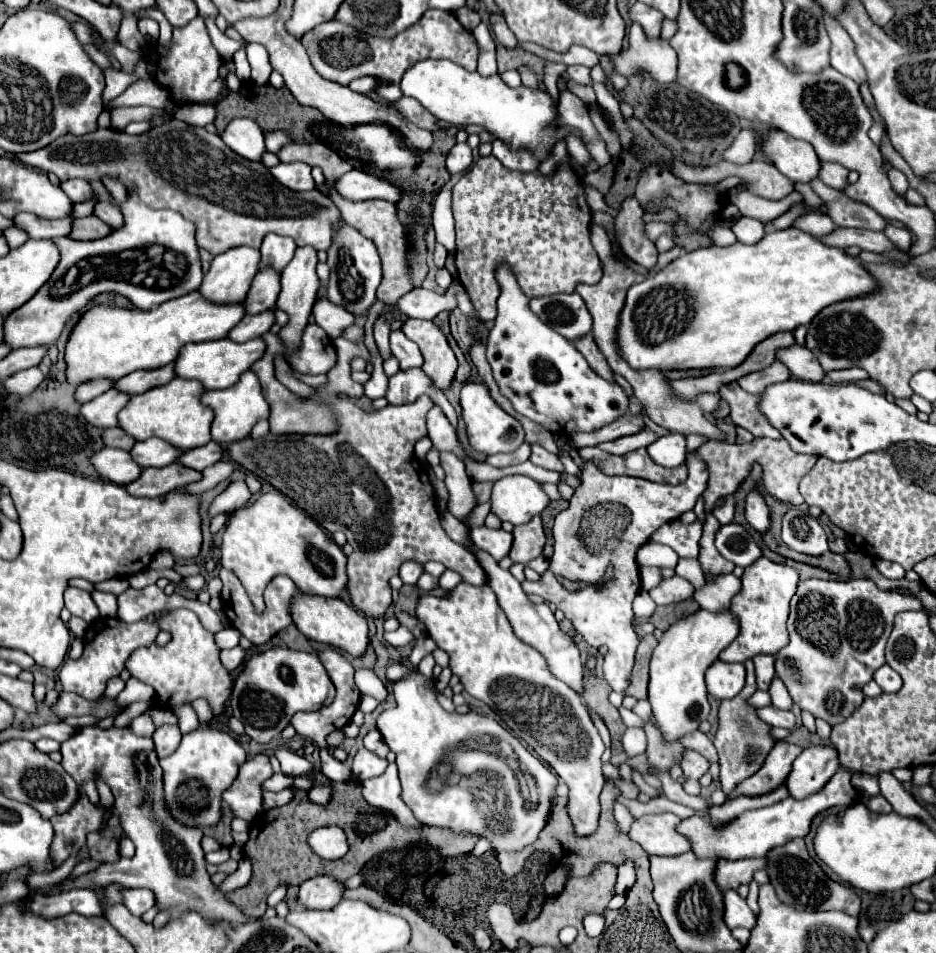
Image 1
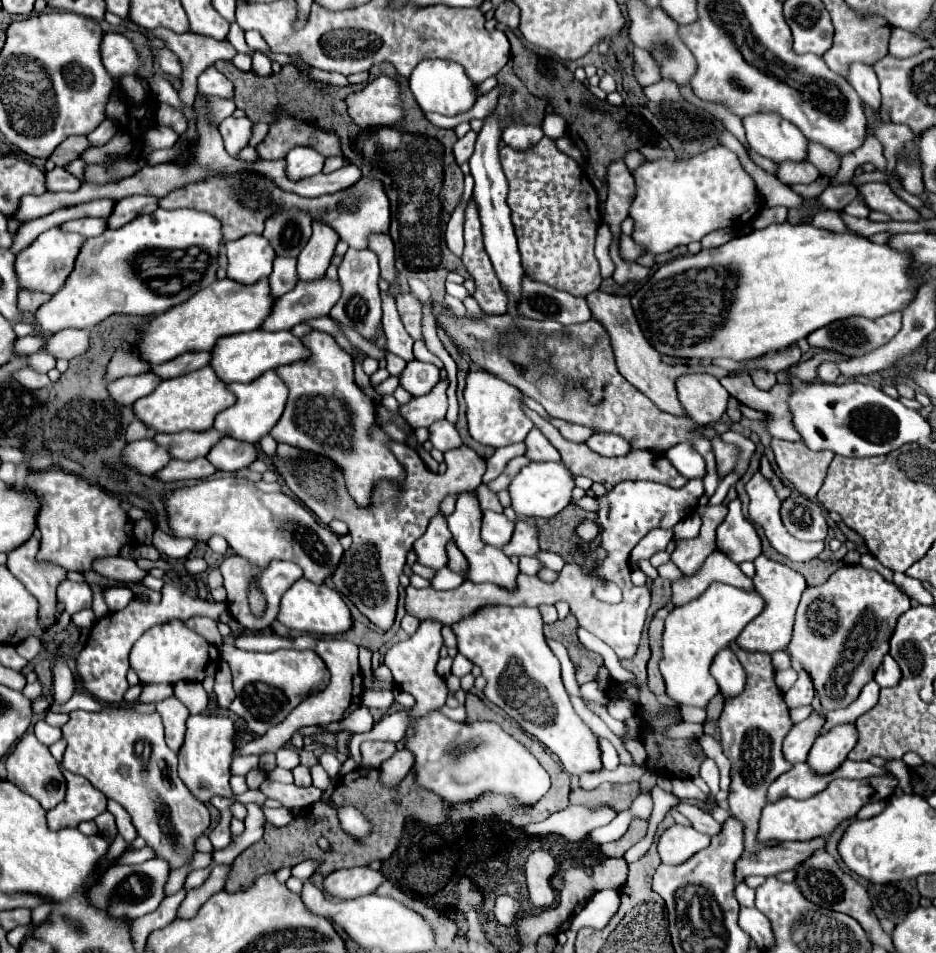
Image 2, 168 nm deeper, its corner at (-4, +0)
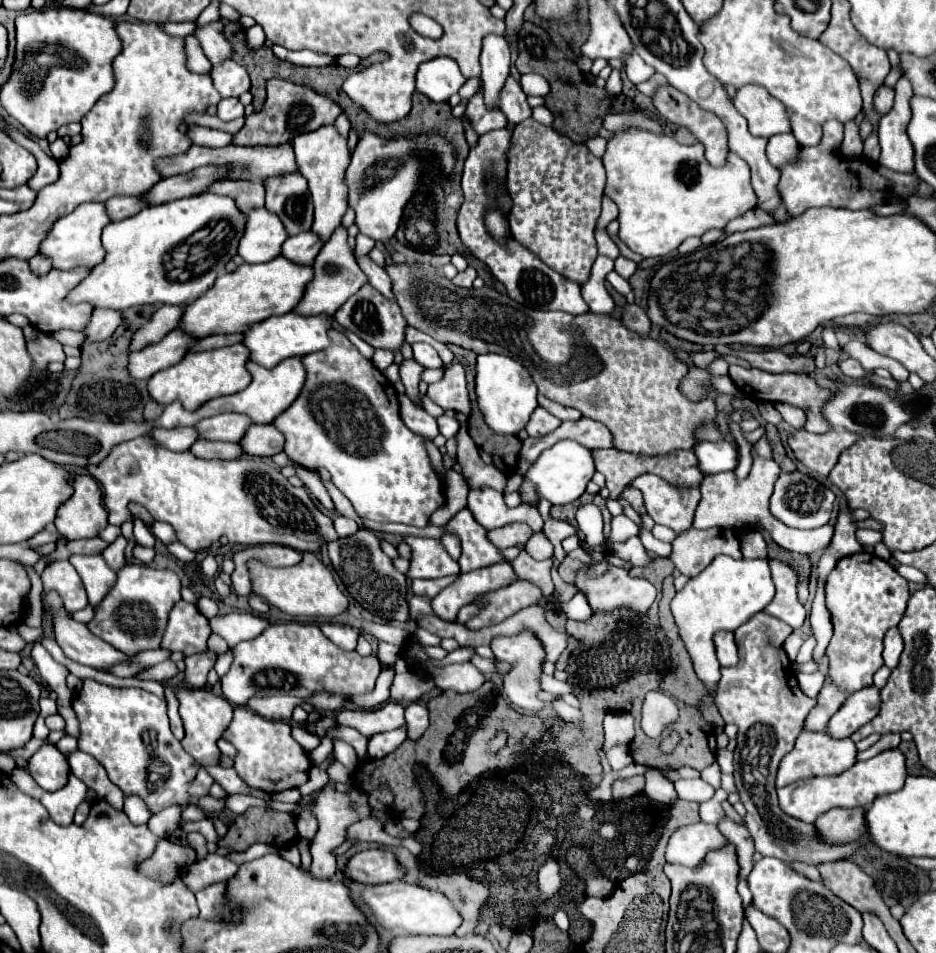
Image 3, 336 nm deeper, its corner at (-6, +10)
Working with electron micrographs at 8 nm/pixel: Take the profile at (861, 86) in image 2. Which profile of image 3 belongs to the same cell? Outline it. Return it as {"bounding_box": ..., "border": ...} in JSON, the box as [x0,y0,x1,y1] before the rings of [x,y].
{"bounding_box":[875,86,895,114],"border":[[[889,86],[877,88],[877,92],[875,92],[875,110],[881,112],[881,114],[887,114],[891,110],[893,96],[895,96],[895,92]]]}

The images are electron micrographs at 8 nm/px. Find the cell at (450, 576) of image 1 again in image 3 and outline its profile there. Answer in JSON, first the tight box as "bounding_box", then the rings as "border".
{"bounding_box":[405,536,459,579],"border":[[[407,536],[405,542],[413,550],[411,568],[407,576],[411,579],[435,579],[459,574],[459,564],[443,550],[439,540]]]}

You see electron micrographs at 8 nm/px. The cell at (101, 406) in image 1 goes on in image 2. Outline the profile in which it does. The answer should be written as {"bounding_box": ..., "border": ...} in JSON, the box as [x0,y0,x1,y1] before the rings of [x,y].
{"bounding_box":[109,372,161,406],"border":[[[153,372],[129,376],[129,378],[117,378],[117,382],[109,384],[109,394],[119,404],[127,406],[127,404],[133,404],[135,400],[151,394],[159,382],[161,382],[161,378],[157,378],[157,374],[153,374]]]}

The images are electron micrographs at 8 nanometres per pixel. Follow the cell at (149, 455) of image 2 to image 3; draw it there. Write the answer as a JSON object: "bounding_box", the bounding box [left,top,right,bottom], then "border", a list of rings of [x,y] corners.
{"bounding_box":[151,426,197,452],"border":[[[155,426],[151,436],[159,446],[173,450],[173,452],[185,452],[197,440],[195,428],[171,428],[171,430],[167,430],[167,428]]]}

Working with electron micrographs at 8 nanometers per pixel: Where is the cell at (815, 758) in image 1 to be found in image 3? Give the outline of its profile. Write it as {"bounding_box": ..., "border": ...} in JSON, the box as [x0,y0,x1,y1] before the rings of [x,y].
{"bounding_box":[827,686,879,740],"border":[[[867,686],[859,692],[853,692],[847,696],[845,704],[829,720],[827,734],[835,740],[851,738],[851,734],[857,732],[867,722],[871,722],[877,712],[879,712],[879,690],[877,688]]]}

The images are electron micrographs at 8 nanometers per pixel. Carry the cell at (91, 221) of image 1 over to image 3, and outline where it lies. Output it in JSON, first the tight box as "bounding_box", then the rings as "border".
{"bounding_box":[141,166,225,206],"border":[[[211,166],[211,168],[201,168],[199,172],[191,172],[191,176],[171,176],[171,178],[159,180],[153,188],[143,192],[141,198],[147,200],[149,206],[155,206],[155,204],[177,200],[177,198],[201,194],[209,184],[225,178],[223,172],[225,172],[223,168]]]}

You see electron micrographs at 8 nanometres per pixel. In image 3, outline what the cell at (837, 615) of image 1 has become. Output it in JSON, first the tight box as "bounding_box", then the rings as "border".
{"bounding_box":[825,552,907,694],"border":[[[859,552],[837,562],[825,586],[825,606],[831,612],[833,624],[833,638],[827,646],[827,674],[829,680],[843,692],[853,694],[871,686],[873,674],[883,666],[883,636],[889,628],[899,624],[907,600],[907,580],[901,578],[889,562],[877,558],[875,554]]]}

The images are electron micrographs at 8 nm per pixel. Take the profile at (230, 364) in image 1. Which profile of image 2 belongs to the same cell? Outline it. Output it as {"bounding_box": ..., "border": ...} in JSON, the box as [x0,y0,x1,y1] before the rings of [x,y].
{"bounding_box":[211,330,311,384],"border":[[[253,330],[253,332],[241,332],[231,334],[217,340],[217,346],[213,348],[213,360],[211,366],[217,372],[217,376],[231,384],[231,382],[253,382],[263,372],[273,370],[283,364],[293,364],[299,360],[307,360],[311,356],[309,348],[301,342],[301,338],[295,338],[289,330],[285,332],[267,332],[267,330]]]}

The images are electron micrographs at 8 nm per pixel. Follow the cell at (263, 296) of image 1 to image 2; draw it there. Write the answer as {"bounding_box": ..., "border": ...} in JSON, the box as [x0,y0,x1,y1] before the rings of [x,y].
{"bounding_box":[269,256,297,298],"border":[[[277,256],[273,262],[273,272],[269,276],[271,282],[271,294],[275,298],[281,298],[285,292],[293,290],[297,284],[297,260],[295,258],[281,258]]]}

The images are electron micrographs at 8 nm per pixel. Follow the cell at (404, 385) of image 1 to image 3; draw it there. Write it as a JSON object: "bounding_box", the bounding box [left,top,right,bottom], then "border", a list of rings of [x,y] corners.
{"bounding_box":[413,344,443,368],"border":[[[413,344],[413,358],[423,368],[441,368],[443,366],[439,354],[429,344]]]}

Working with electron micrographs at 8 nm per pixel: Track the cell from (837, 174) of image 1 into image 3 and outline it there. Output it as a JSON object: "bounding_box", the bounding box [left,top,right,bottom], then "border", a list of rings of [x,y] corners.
{"bounding_box":[791,114,823,146],"border":[[[791,114],[791,128],[801,146],[817,146],[821,142],[821,136],[823,136],[821,126],[801,118],[799,114]]]}

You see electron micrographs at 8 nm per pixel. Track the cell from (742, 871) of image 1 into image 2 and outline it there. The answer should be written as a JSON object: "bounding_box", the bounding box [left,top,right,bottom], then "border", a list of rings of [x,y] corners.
{"bounding_box":[735,836,827,882],"border":[[[827,836],[809,842],[781,842],[775,848],[765,848],[751,856],[741,856],[735,866],[735,880],[743,882],[747,876],[775,876],[783,870],[795,870],[813,852],[823,850]]]}

